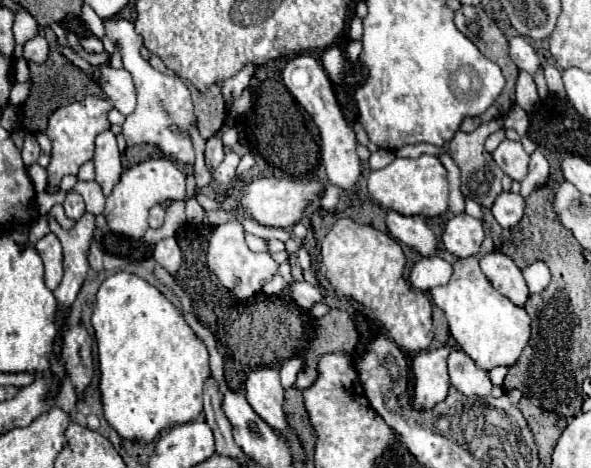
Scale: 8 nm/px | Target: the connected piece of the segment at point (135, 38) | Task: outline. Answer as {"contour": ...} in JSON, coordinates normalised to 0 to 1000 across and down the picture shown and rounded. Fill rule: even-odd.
{"contour":[[[186,34],[186,43],[173,43],[179,56],[179,77],[190,85],[193,98],[203,103],[203,120],[210,132],[210,145],[220,154],[230,188],[230,231],[223,244],[213,248],[213,261],[206,269],[206,286],[213,299],[213,312],[237,312],[237,308],[257,308],[264,312],[281,338],[301,346],[301,350],[328,350],[328,312],[321,299],[321,278],[332,265],[332,248],[325,235],[325,214],[315,179],[294,162],[294,158],[274,158],[261,150],[240,120],[240,77],[227,64],[227,51],[200,34]],[[288,269],[301,269],[308,286],[291,282]]]}

